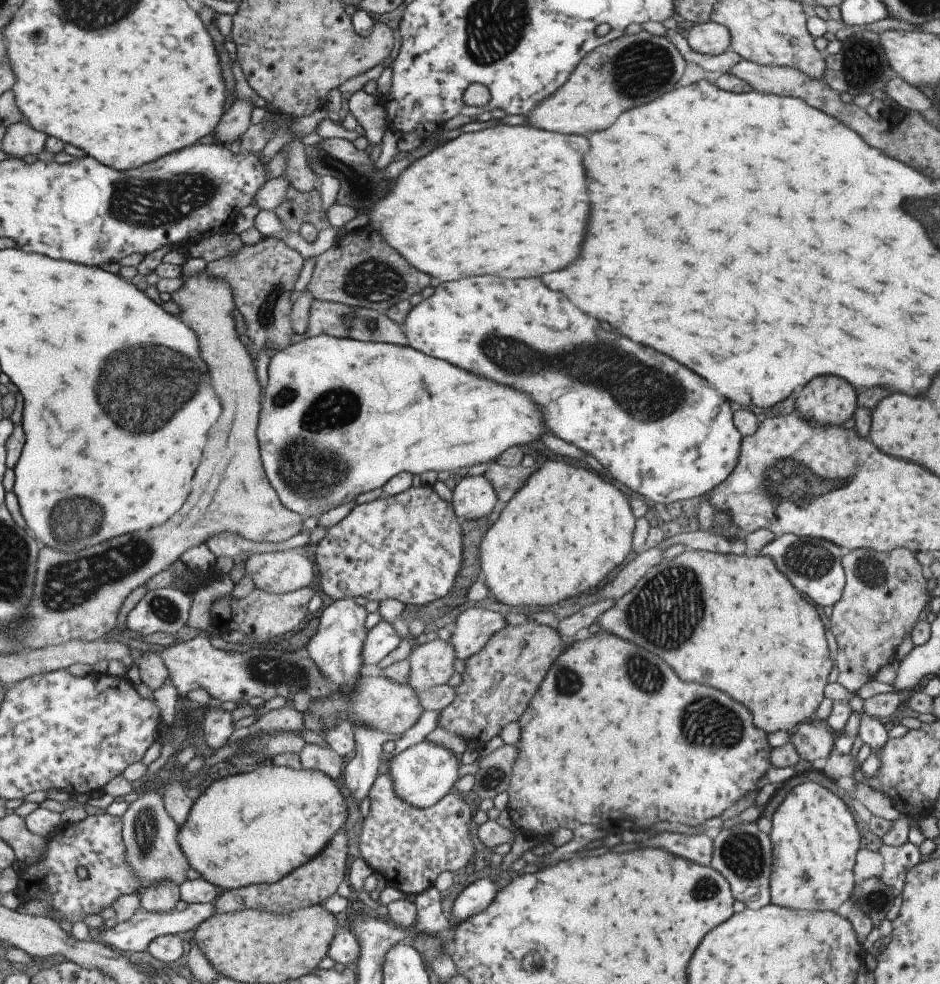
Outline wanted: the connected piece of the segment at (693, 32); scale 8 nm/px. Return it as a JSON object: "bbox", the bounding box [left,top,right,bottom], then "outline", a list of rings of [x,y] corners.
{"bbox":[686,21,730,56],"outline":[[[711,21],[693,25],[688,30],[686,41],[691,50],[711,56],[730,48],[730,34],[727,28]]]}

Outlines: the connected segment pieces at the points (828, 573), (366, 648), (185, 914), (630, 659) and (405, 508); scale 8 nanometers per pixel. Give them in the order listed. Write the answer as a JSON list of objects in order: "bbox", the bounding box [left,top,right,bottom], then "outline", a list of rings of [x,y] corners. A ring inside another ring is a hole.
[{"bbox":[757,534,847,609],"outline":[[[787,534],[775,537],[770,543],[762,547],[757,555],[775,560],[777,570],[791,580],[791,584],[805,594],[813,606],[820,609],[823,606],[833,606],[841,596],[844,585],[844,570],[842,556],[847,550],[815,537],[798,537]]]},{"bbox":[362,619,401,671],"outline":[[[381,619],[373,627],[366,630],[362,642],[362,664],[374,666],[377,671],[377,664],[391,652],[401,638],[391,627],[391,621]]]},{"bbox":[99,903,214,952],"outline":[[[189,903],[184,910],[177,911],[171,909],[162,913],[149,912],[143,910],[137,910],[129,920],[123,923],[117,923],[113,928],[99,932],[99,937],[103,944],[108,947],[113,947],[121,952],[143,952],[146,950],[146,946],[154,938],[163,935],[176,935],[183,934],[183,932],[189,932],[203,922],[207,917],[214,914],[214,904],[211,903]]]},{"bbox":[506,630,771,838],"outline":[[[603,630],[595,634],[588,634],[583,640],[574,640],[568,643],[557,655],[538,684],[527,708],[518,718],[518,724],[520,735],[515,744],[516,757],[511,765],[510,779],[506,788],[508,794],[506,811],[513,826],[520,830],[523,836],[529,838],[544,838],[548,836],[549,831],[556,828],[573,828],[573,822],[575,822],[575,826],[583,826],[583,824],[601,826],[605,820],[609,820],[609,822],[615,820],[615,816],[617,816],[617,820],[613,822],[613,826],[631,828],[631,830],[645,830],[659,820],[697,826],[712,816],[719,816],[723,810],[727,810],[747,792],[757,790],[755,782],[759,780],[767,768],[771,767],[769,762],[771,747],[768,745],[766,734],[762,730],[757,730],[755,726],[751,728],[749,712],[741,704],[733,702],[723,692],[709,688],[705,684],[681,682],[663,660],[659,660],[657,656],[653,656],[647,650],[637,648],[628,640]]]},{"bbox":[313,486,462,606],"outline":[[[410,486],[402,493],[377,499],[353,508],[319,539],[313,552],[315,571],[319,572],[321,592],[336,601],[359,598],[381,602],[399,602],[400,606],[423,606],[445,596],[451,589],[460,570],[462,532],[460,520],[452,506],[441,500],[431,486]]]}]

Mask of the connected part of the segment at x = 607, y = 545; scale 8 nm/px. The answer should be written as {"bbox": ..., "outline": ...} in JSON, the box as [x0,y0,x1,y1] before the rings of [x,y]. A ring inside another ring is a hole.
{"bbox":[478,460,635,606],"outline":[[[545,460],[506,502],[478,546],[480,580],[507,606],[553,606],[597,588],[630,550],[635,517],[624,492],[591,470]]]}

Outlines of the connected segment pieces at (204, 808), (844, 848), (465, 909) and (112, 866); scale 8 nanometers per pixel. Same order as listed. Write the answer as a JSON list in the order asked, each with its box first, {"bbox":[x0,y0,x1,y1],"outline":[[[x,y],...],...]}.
[{"bbox":[176,762,347,890],"outline":[[[261,762],[261,764],[257,764],[256,768],[250,772],[230,775],[213,781],[204,792],[192,802],[183,824],[180,827],[178,826],[176,841],[182,850],[185,860],[187,860],[189,868],[193,868],[203,880],[210,882],[214,887],[219,886],[221,890],[229,890],[247,885],[277,882],[293,869],[309,862],[314,856],[317,856],[317,854],[325,848],[329,839],[342,828],[345,818],[347,818],[345,800],[343,800],[343,796],[341,796],[341,792],[339,792],[339,788],[335,786],[334,781],[325,773],[311,769],[278,767],[268,762]]]},{"bbox":[767,784,859,911],"outline":[[[799,784],[786,794],[773,812],[771,829],[767,836],[771,845],[769,903],[801,911],[842,911],[854,891],[852,868],[859,850],[859,834],[851,814],[841,799],[819,784]]]},{"bbox":[450,879,496,922],"outline":[[[477,879],[470,883],[453,900],[450,917],[460,922],[481,912],[496,896],[496,890],[489,879]]]},{"bbox":[13,813,140,924],"outline":[[[108,813],[87,815],[83,820],[76,823],[60,822],[42,846],[42,857],[34,863],[25,864],[23,868],[16,869],[18,881],[16,889],[13,891],[23,902],[45,900],[47,906],[51,908],[49,918],[56,923],[59,920],[66,920],[69,924],[73,924],[82,921],[87,916],[99,915],[101,910],[111,907],[111,904],[119,896],[137,893],[140,886],[126,861],[126,848],[121,835],[120,818]]]}]

